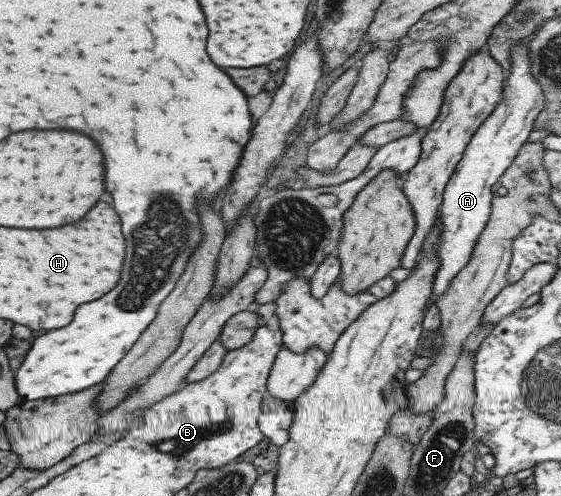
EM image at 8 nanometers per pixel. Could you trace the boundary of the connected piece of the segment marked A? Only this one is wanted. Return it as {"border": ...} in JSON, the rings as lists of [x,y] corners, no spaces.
{"border":[[[520,39],[516,40],[509,50],[511,65],[502,83],[502,101],[472,134],[442,194],[440,205],[442,233],[439,235],[441,241],[438,242],[437,256],[440,260],[440,268],[435,275],[433,297],[427,303],[427,307],[430,304],[435,305],[434,301],[449,289],[454,275],[470,260],[470,251],[474,249],[474,243],[490,215],[492,187],[498,183],[502,173],[513,162],[517,151],[532,130],[536,115],[542,110],[544,97],[542,97],[540,85],[530,75],[527,47],[518,45]]]}

